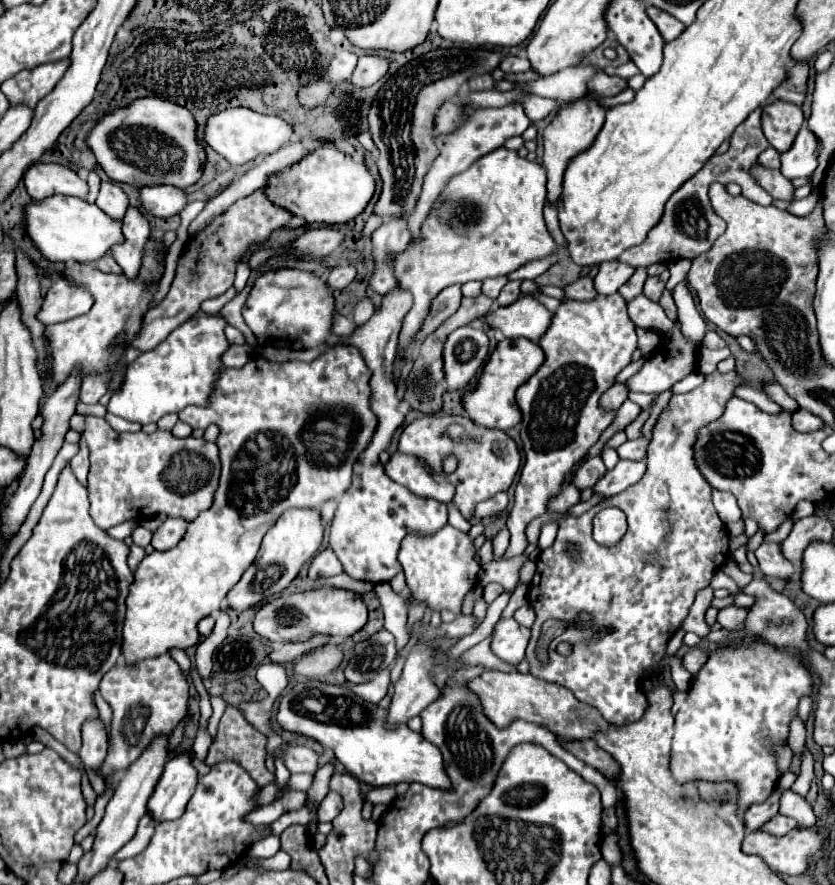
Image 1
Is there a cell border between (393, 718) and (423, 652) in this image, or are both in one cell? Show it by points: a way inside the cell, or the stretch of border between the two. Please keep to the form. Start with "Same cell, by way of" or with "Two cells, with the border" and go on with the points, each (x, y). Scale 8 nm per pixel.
Same cell, by way of (406, 685)

